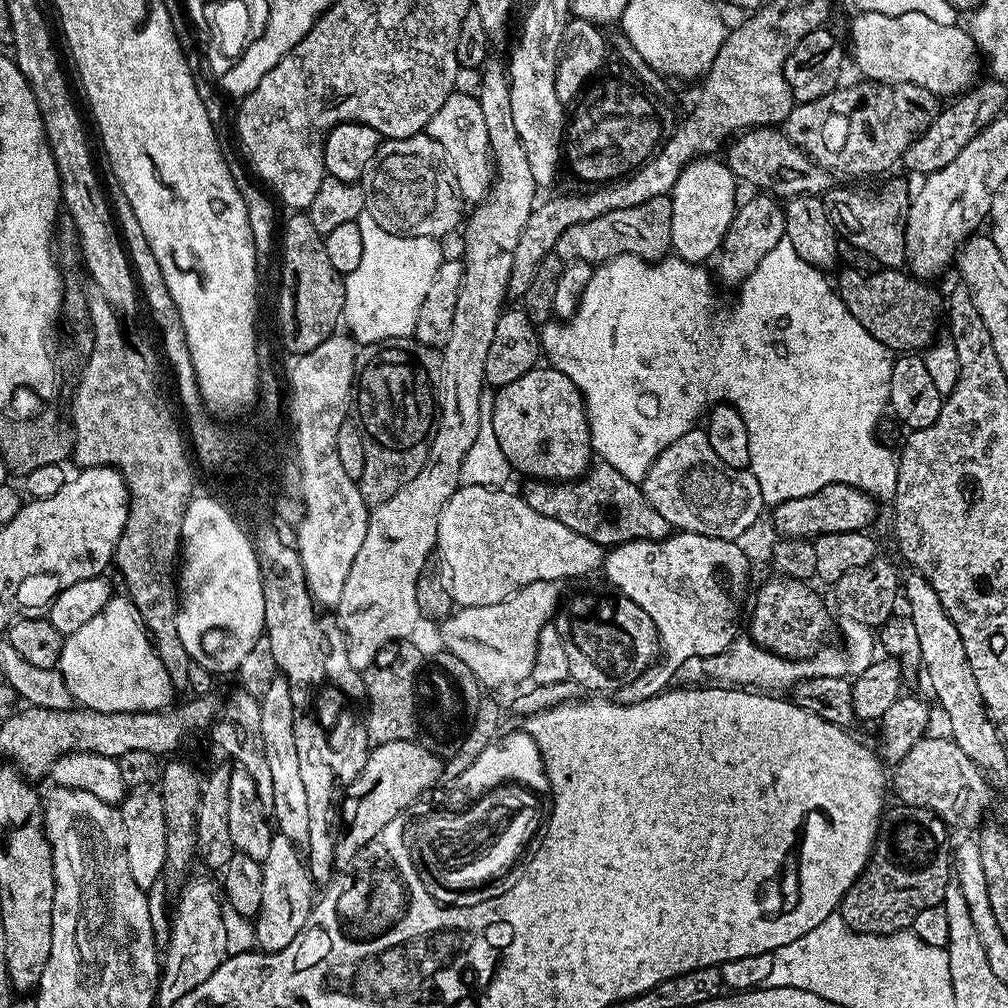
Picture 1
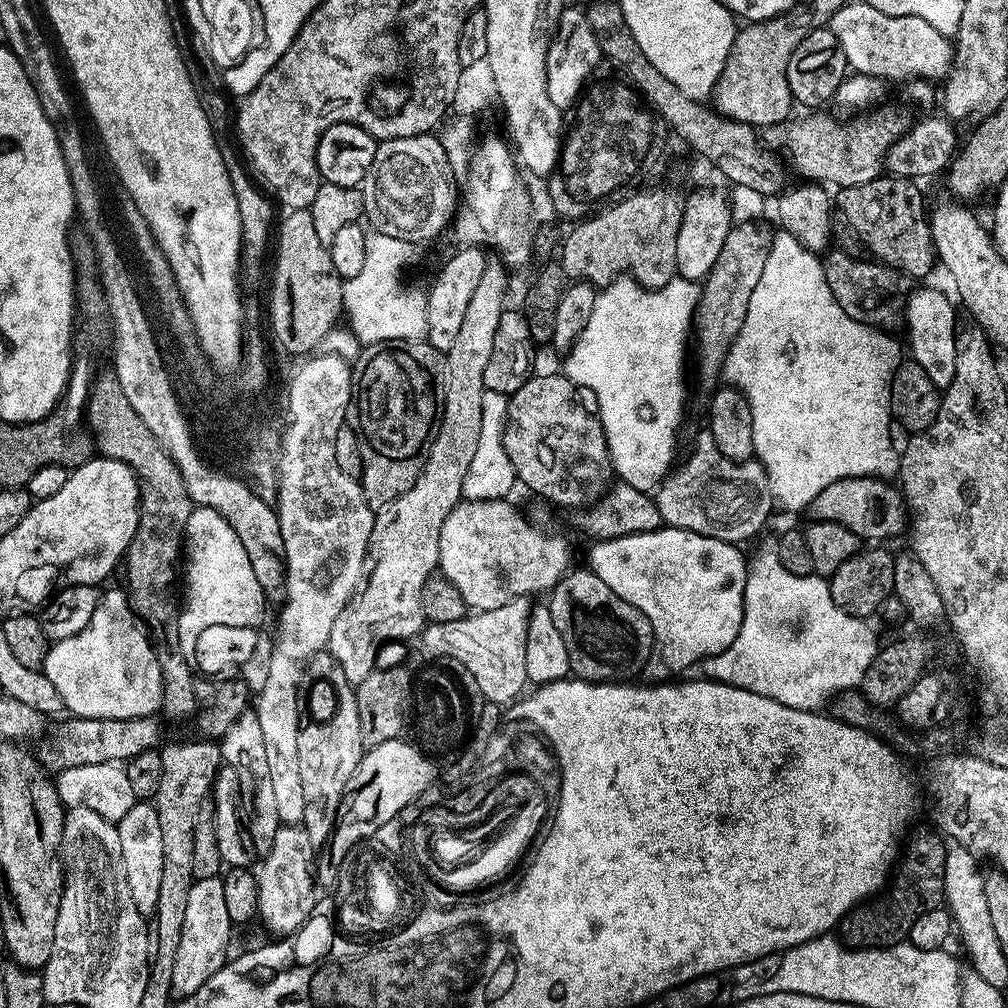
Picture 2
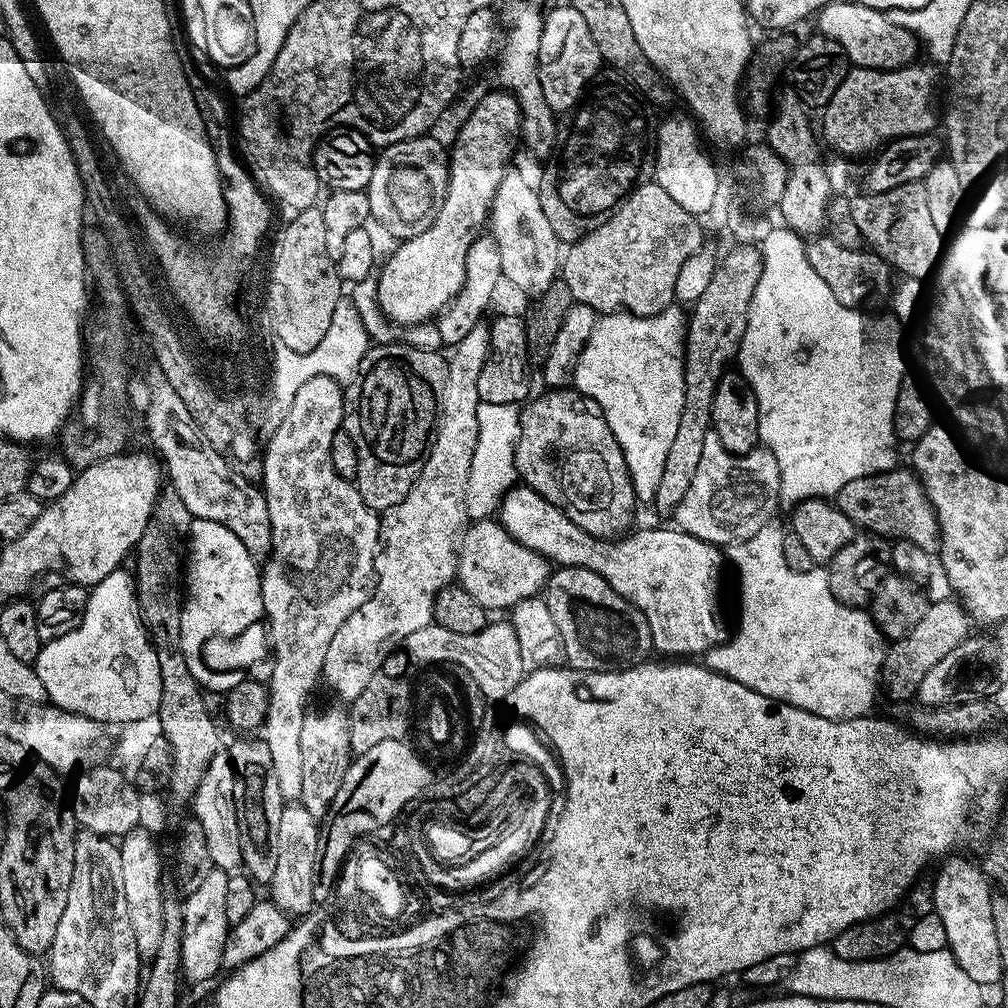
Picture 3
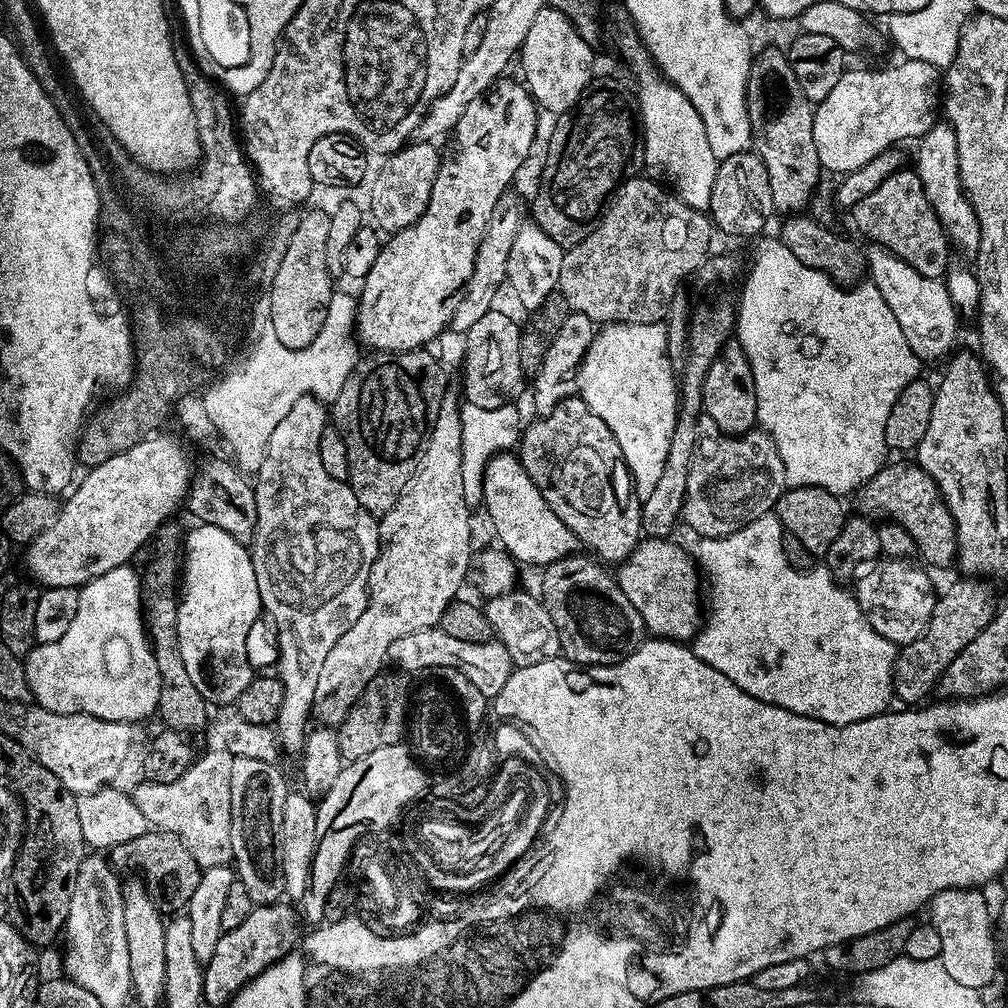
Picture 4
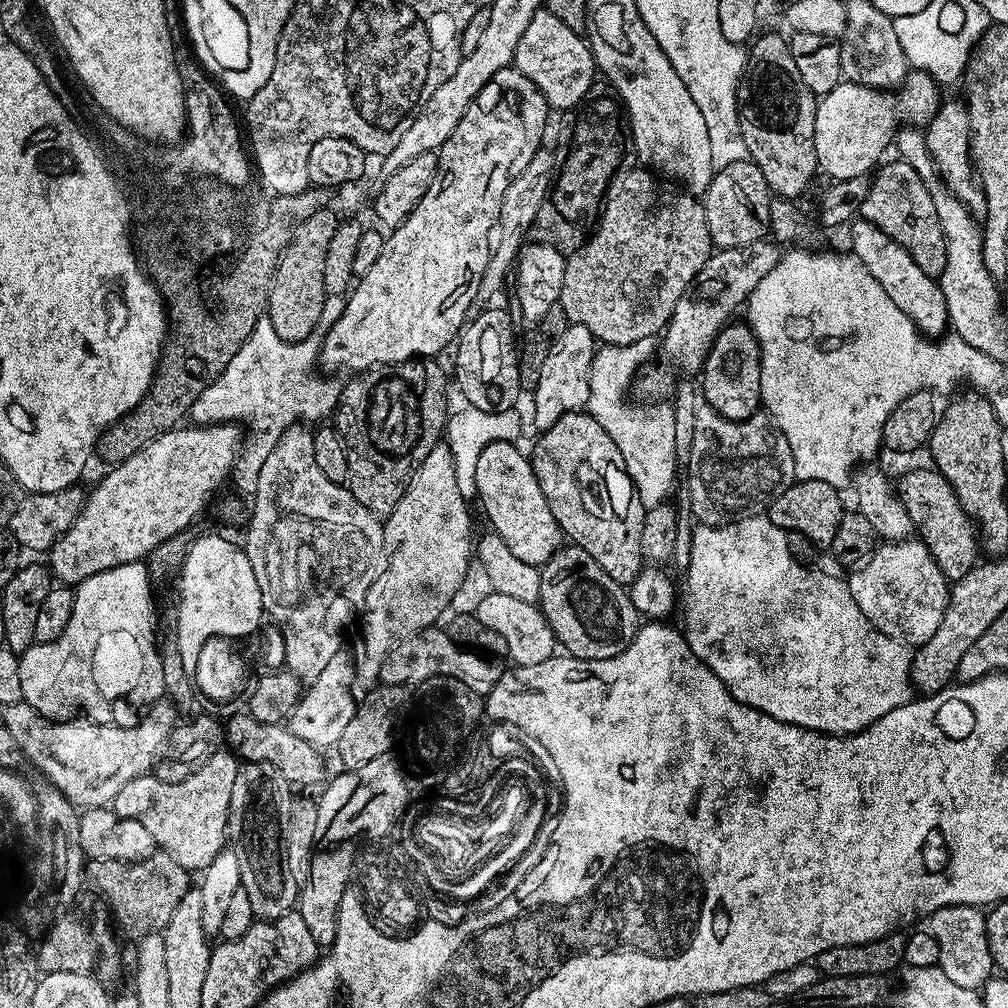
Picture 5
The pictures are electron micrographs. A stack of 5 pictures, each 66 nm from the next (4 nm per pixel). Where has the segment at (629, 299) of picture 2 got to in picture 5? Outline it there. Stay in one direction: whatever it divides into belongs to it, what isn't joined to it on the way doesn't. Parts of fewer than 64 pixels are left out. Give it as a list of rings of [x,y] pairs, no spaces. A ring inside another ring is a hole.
[[[651,339],[634,342],[632,345],[605,344],[597,347],[596,357],[592,363],[590,374],[590,398],[586,405],[588,415],[593,416],[606,430],[606,434],[614,440],[622,458],[625,459],[626,470],[633,480],[633,486],[637,494],[649,505],[658,505],[672,492],[676,484],[676,416],[672,413],[667,403],[660,402],[653,406],[638,406],[624,404],[624,395],[629,395],[633,387],[633,381],[641,371],[642,366],[647,365],[654,356],[654,344]]]

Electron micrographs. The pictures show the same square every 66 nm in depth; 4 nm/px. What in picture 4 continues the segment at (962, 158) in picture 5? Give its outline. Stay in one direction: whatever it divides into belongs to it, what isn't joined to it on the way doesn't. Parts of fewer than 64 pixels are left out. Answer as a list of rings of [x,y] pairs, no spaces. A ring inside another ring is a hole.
[[[937,122],[933,128],[918,140],[920,149],[916,152],[914,170],[926,190],[926,198],[940,220],[940,225],[948,233],[948,239],[962,251],[974,254],[978,250],[980,231],[978,218],[974,214],[974,206],[964,193],[962,178],[958,168],[958,138],[954,136],[952,125],[947,122]]]

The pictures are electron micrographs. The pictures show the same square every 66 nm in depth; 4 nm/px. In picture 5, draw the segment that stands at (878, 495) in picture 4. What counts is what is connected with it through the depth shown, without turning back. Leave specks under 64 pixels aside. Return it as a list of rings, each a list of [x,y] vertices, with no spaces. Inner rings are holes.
[[[927,467],[912,468],[901,478],[900,484],[898,480],[898,495],[904,503],[906,514],[910,514],[915,535],[928,547],[946,579],[954,582],[976,567],[982,544],[975,521],[962,502],[958,502],[958,494],[954,494],[950,482],[946,482],[935,467]]]

